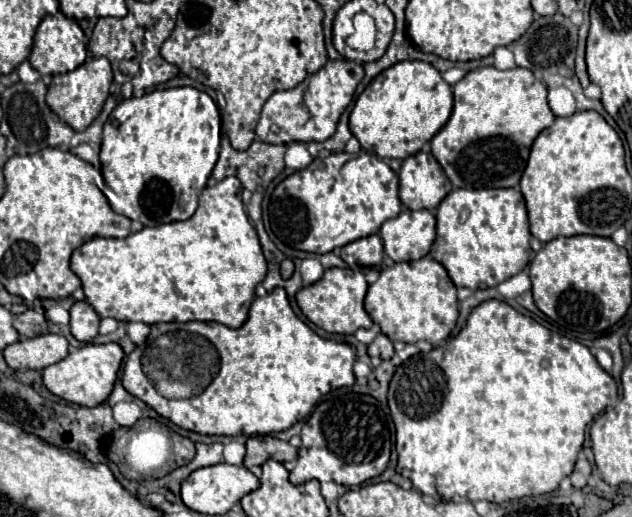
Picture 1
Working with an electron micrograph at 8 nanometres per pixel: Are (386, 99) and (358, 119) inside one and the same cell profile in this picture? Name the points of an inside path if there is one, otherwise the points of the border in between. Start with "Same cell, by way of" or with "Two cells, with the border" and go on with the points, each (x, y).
Same cell, by way of (369, 120)

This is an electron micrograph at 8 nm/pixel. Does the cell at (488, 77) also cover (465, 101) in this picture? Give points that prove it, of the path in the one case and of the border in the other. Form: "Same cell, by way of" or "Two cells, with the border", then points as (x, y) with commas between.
Same cell, by way of (485, 95), (480, 101)

